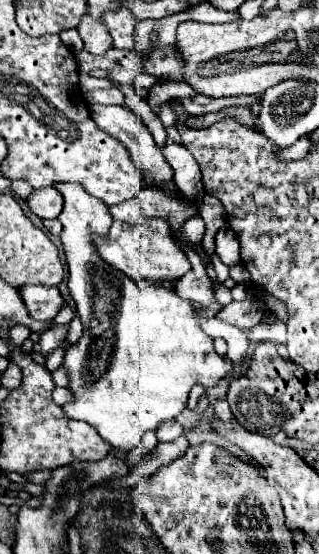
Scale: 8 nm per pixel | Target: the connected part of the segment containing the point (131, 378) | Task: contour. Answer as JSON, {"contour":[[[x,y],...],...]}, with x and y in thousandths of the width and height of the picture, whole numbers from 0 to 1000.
{"contour":[[[176,329],[169,339],[201,357],[201,379],[188,383],[182,397],[201,408],[188,430],[201,440],[207,477],[219,484],[213,523],[238,545],[238,560],[263,588],[257,610],[201,643],[226,722],[194,736],[213,755],[276,762],[288,773],[301,773],[301,780],[357,809],[408,816],[445,798],[464,776],[489,776],[502,762],[552,755],[583,736],[589,708],[614,690],[671,697],[696,679],[708,679],[708,671],[727,668],[727,653],[708,653],[671,632],[671,614],[627,596],[596,542],[564,538],[539,520],[508,513],[426,509],[389,491],[301,466],[301,455],[288,451],[288,422],[332,422],[351,404],[345,379],[313,357],[282,354],[263,336],[238,329]]]}

